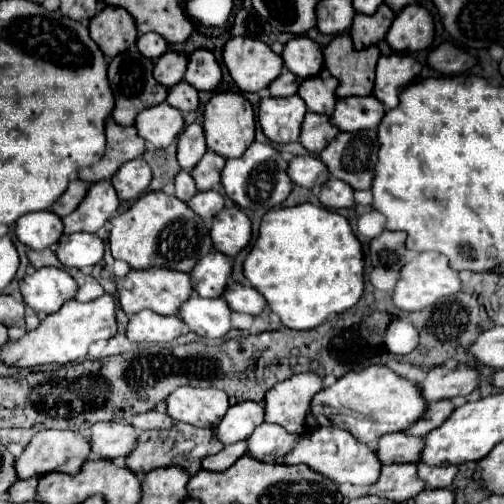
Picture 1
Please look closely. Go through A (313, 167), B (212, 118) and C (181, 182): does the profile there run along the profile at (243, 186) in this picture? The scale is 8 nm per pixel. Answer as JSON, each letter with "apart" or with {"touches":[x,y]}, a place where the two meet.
{"A":{"touches":[288,174]},"B":{"touches":[243,153]},"C":"apart"}

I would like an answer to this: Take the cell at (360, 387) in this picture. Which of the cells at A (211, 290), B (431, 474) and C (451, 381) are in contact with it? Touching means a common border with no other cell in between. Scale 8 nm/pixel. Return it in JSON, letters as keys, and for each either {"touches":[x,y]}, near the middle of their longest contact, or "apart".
{"A":"apart","B":"apart","C":{"touches":[420,392]}}

